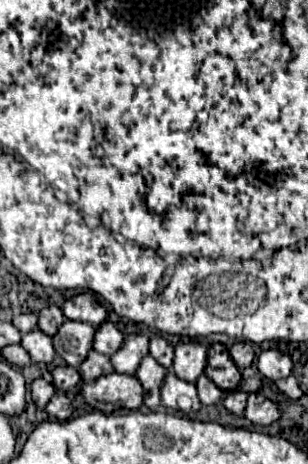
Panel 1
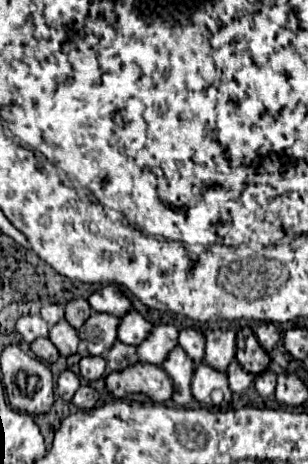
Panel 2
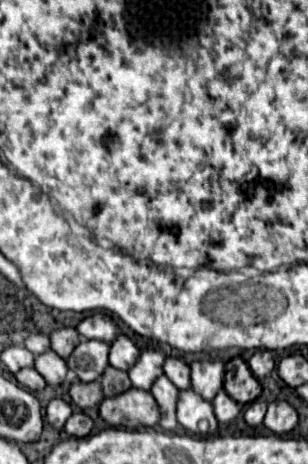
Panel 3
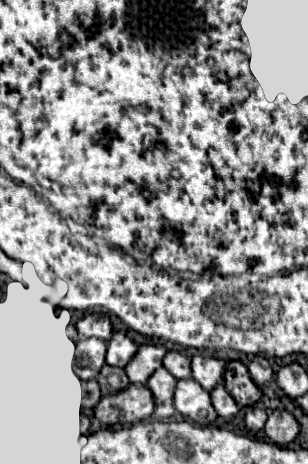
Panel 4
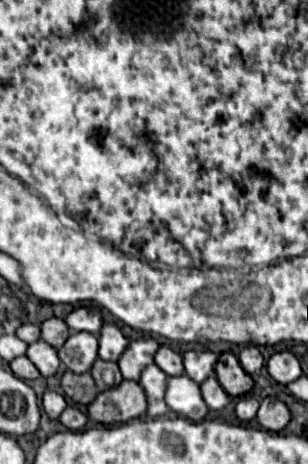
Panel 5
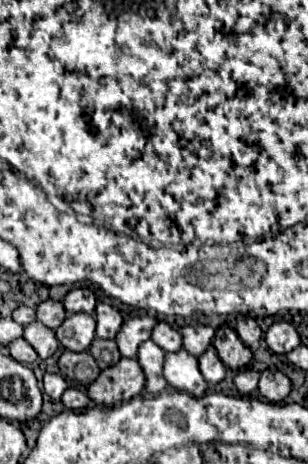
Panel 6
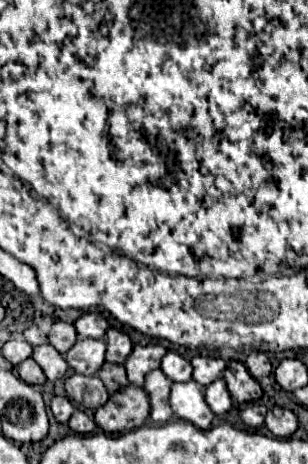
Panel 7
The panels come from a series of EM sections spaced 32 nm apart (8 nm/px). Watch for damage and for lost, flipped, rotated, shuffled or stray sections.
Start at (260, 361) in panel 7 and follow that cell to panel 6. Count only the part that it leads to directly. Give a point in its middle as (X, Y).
(249, 330)

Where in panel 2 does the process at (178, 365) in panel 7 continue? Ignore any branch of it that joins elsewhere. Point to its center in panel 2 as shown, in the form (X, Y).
(192, 342)

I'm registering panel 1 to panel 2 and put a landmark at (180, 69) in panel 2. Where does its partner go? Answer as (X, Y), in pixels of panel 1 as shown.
(162, 81)

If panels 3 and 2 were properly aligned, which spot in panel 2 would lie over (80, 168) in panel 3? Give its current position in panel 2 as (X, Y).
(87, 141)

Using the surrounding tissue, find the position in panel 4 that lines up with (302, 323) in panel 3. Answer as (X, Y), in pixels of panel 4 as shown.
(298, 332)

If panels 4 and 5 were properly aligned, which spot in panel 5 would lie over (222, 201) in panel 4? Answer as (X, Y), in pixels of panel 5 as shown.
(207, 193)

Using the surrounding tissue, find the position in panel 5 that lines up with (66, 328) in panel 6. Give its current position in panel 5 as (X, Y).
(69, 346)

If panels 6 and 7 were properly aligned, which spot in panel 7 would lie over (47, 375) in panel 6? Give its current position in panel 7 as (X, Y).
(55, 398)

